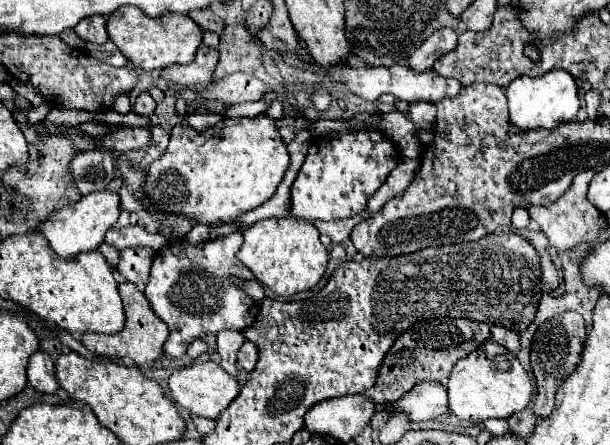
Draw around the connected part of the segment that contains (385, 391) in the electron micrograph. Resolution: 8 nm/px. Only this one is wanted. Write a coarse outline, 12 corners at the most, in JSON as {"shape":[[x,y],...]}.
{"shape":[[434,318],[412,324],[384,356],[374,404],[400,400],[490,336],[486,322]]}

